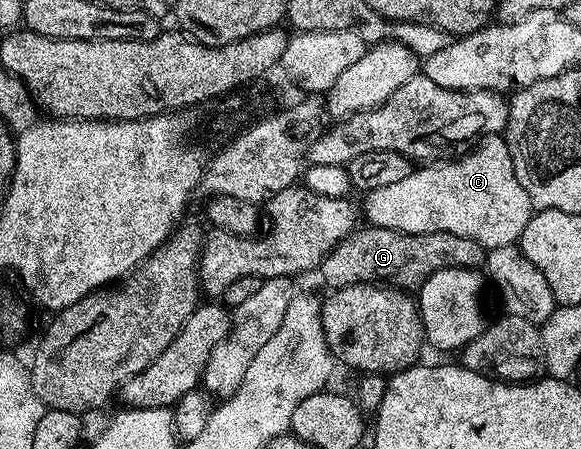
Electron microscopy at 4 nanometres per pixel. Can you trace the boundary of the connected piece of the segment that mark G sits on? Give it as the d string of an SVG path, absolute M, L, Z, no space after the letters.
M362 225L347 239L342 239L328 253L328 257L322 262L320 276L327 283L327 288L337 289L351 287L357 283L372 283L385 285L395 289L417 289L423 281L432 277L440 269L452 269L453 267L468 267L478 269L485 264L487 248L481 247L476 241L468 237L456 237L456 233L404 233L393 231L373 225Z

